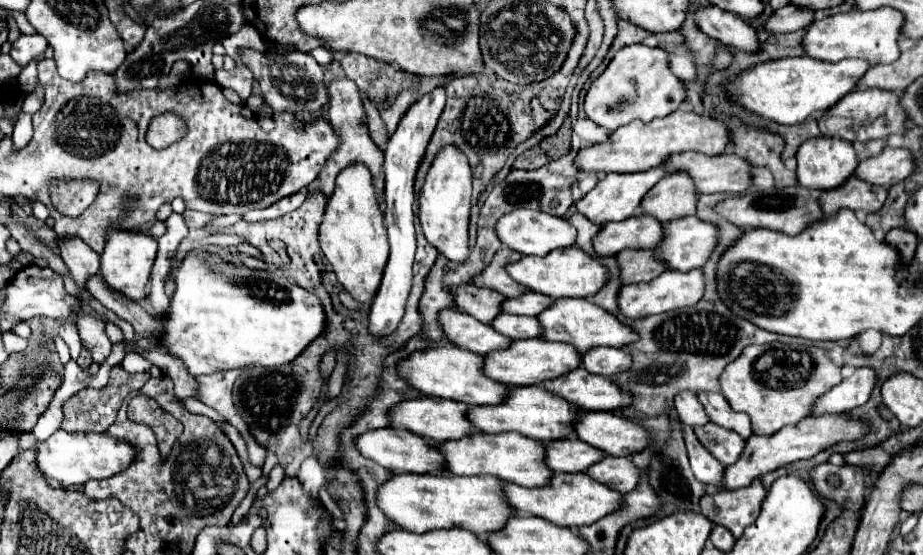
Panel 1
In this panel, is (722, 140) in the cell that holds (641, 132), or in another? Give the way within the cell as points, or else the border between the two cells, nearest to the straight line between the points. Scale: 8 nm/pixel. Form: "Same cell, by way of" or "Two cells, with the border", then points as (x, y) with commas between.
Same cell, by way of (682, 136)

